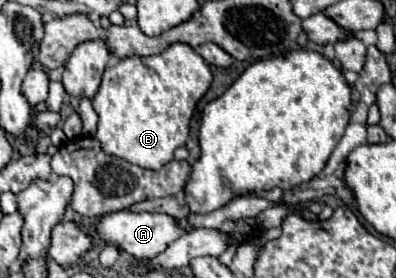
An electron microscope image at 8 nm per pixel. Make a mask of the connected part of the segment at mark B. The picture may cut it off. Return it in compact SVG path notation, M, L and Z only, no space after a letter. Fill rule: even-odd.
M174 43L156 57L122 59L106 67L102 85L92 99L98 113L96 139L108 155L126 159L142 169L158 171L188 141L192 113L210 85L210 67L186 43Z

